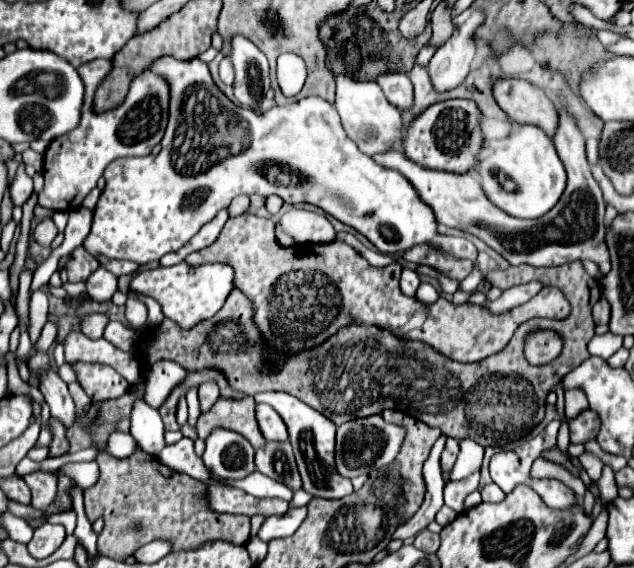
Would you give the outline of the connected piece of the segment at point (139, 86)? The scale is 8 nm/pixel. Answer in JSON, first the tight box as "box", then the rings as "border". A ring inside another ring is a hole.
{"box":[38,72,170,212],"border":[[[144,72],[140,76],[136,76],[130,84],[130,92],[124,100],[122,106],[118,106],[116,110],[104,112],[104,114],[94,114],[92,112],[92,98],[88,94],[88,98],[84,100],[84,108],[82,108],[82,116],[78,126],[72,132],[66,132],[62,136],[58,136],[56,140],[52,140],[44,152],[44,188],[38,194],[38,204],[44,208],[52,208],[52,210],[64,210],[70,212],[74,208],[78,208],[84,200],[84,196],[96,188],[96,182],[100,180],[104,168],[110,164],[110,160],[116,160],[120,156],[146,156],[152,152],[152,148],[156,144],[160,144],[166,124],[168,124],[168,104],[170,104],[170,86],[168,82],[154,72]]]}

